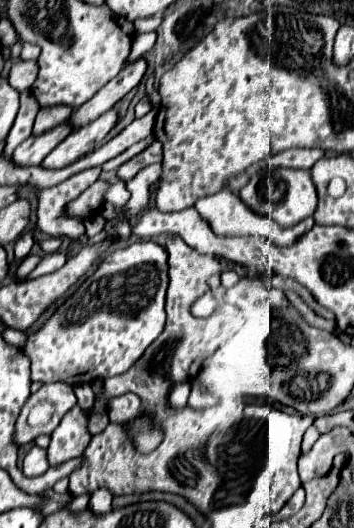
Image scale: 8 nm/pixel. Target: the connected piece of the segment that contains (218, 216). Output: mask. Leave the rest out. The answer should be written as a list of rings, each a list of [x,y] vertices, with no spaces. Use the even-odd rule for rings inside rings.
[[[219,191],[215,195],[207,195],[207,197],[199,197],[199,201],[195,201],[195,209],[199,211],[199,215],[203,219],[209,221],[211,229],[219,235],[248,235],[248,236],[263,236],[271,240],[279,246],[292,245],[303,233],[311,231],[315,221],[313,217],[303,219],[301,223],[290,228],[282,228],[277,223],[270,221],[267,217],[255,215],[237,195],[233,195],[231,191]]]

